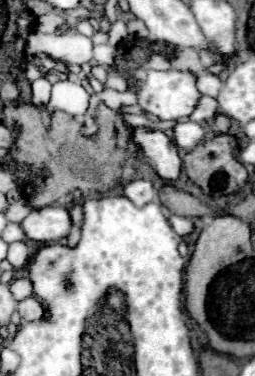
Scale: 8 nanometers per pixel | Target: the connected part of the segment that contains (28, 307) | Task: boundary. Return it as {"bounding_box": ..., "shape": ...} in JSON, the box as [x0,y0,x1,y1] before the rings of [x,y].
{"bounding_box":[17,296,45,320],"shape":[[[33,296],[21,300],[21,302],[17,304],[17,312],[19,312],[21,320],[39,320],[39,318],[45,314],[43,306],[41,306],[41,304],[37,302],[37,298],[33,298]]]}

